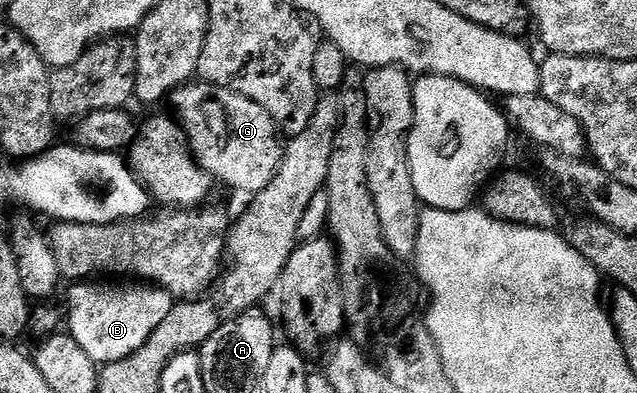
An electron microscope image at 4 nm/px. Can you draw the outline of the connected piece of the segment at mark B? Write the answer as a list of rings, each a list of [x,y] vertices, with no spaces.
[[[76,282],[69,288],[72,289],[68,292],[68,312],[66,308],[67,331],[97,366],[113,364],[134,355],[151,338],[154,330],[162,326],[174,303],[167,290],[148,282]]]

